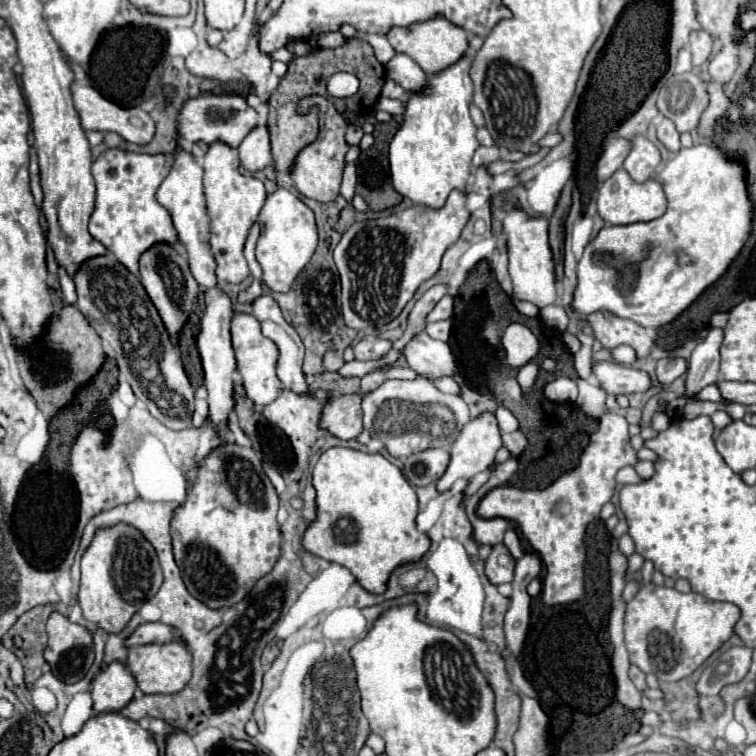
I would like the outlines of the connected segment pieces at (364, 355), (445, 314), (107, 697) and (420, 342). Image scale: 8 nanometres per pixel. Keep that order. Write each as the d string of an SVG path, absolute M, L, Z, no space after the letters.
M364 338L354 344L354 356L356 356L356 360L378 360L378 358L386 356L390 348L392 348L390 340L382 340L382 338L366 340Z
M444 296L434 306L434 310L426 316L426 322L436 322L436 320L448 320L448 318L452 318L452 304L454 304L452 296Z
M112 662L92 680L90 692L94 700L94 710L96 712L120 710L134 698L134 690L136 690L134 674L126 670L126 664Z
M418 332L404 346L402 354L406 356L410 368L430 380L438 376L452 376L458 370L450 346L446 342L430 338L426 332Z

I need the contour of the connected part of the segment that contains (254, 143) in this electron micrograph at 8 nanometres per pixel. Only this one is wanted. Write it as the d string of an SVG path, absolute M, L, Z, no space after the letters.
M258 126L254 128L244 142L238 148L240 154L240 164L248 170L248 172L256 172L256 170L264 170L266 166L272 164L272 154L270 154L270 138L268 138L268 128L266 126Z

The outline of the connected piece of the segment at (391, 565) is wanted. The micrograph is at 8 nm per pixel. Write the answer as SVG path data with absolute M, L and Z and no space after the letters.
M344 446L328 448L312 470L312 486L316 490L316 518L312 524L308 524L302 546L314 556L346 566L366 590L376 594L384 592L388 576L396 566L420 560L428 552L428 536L418 532L414 522L418 514L416 492L402 470L388 462L382 454L368 454Z

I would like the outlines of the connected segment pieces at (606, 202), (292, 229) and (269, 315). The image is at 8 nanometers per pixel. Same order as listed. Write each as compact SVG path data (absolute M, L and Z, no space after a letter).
M626 170L614 172L604 184L600 184L596 192L596 206L598 214L606 224L628 224L628 222L648 222L652 218L658 218L666 210L666 198L664 190L658 180L646 180L646 182L634 182Z
M278 188L276 192L268 194L266 204L260 210L258 224L260 238L256 242L256 260L264 272L262 280L274 292L288 292L292 288L292 282L296 280L296 274L300 274L300 270L310 262L316 250L318 230L314 222L314 212L290 190Z
M262 294L252 304L252 314L260 322L262 334L268 336L280 350L278 378L284 384L284 388L296 394L306 394L308 384L302 372L304 344L300 342L300 336L296 334L296 330L292 330L292 326L284 320L280 308L268 294Z

